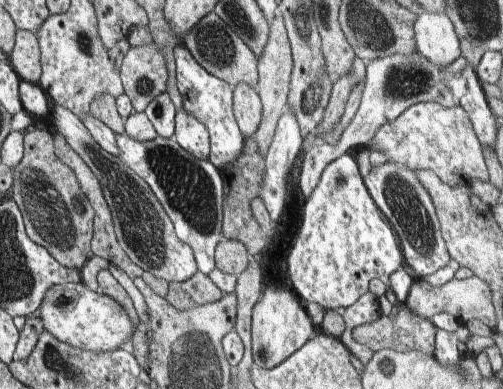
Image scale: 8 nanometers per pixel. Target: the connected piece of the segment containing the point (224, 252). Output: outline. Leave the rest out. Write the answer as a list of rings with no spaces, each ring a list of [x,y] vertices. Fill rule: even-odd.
[[[221,239],[215,247],[215,267],[227,274],[239,276],[249,264],[250,255],[242,242]]]

